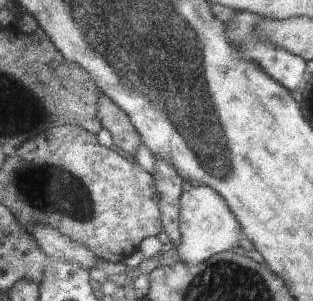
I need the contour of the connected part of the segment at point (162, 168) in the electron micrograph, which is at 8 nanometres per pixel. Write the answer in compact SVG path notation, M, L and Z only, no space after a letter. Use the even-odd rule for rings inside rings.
M153 155L155 169L152 177L156 177L156 195L159 210L163 213L164 231L174 245L180 243L180 226L178 219L182 213L182 193L184 193L183 177L180 177L175 166L164 161L162 157Z

